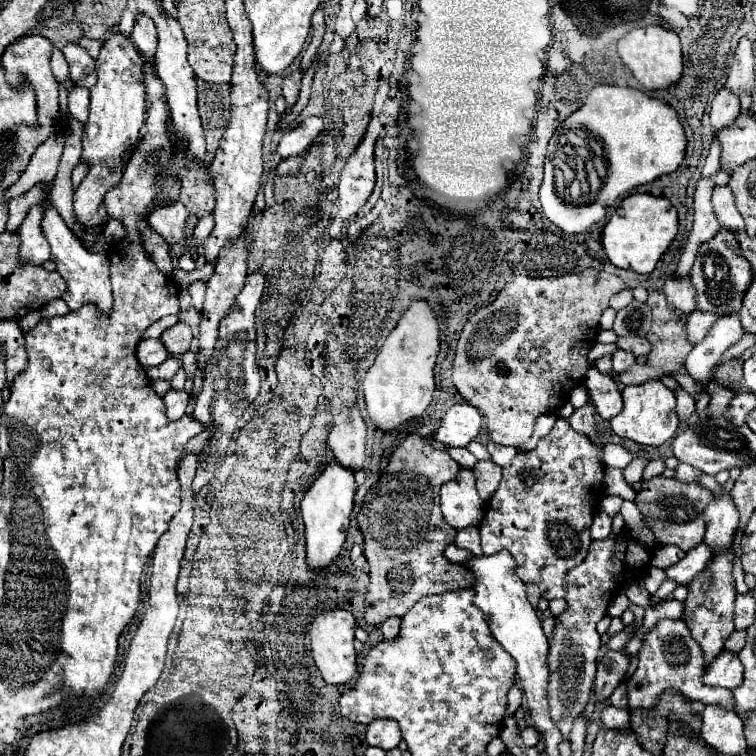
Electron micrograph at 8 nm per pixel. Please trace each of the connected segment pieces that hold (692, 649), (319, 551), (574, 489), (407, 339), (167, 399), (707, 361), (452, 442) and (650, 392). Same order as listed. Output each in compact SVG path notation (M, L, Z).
M660 621L644 639L644 647L638 651L640 663L634 675L628 681L628 709L644 707L650 709L656 705L658 695L666 687L674 687L682 691L690 701L702 701L704 705L720 705L728 711L736 713L736 707L732 707L732 691L728 689L716 689L702 683L702 651L700 645L692 639L688 627L684 621Z
M332 461L304 495L300 511L306 525L306 563L310 571L322 571L324 567L332 565L340 555L350 527L354 493L354 471L342 467L338 461Z
M558 417L558 421L554 423L552 431L550 431L542 441L538 441L536 449L518 453L518 455L514 457L512 465L510 465L510 467L504 467L504 475L502 475L500 487L498 487L498 491L494 493L494 497L488 501L488 505L486 505L486 515L484 515L482 523L480 523L480 537L482 537L482 551L484 551L484 555L494 555L494 553L500 553L502 549L510 551L510 553L514 555L514 559L516 559L516 573L520 575L520 579L522 579L524 583L534 583L534 585L538 585L540 591L542 591L542 597L548 599L548 601L554 599L554 597L564 597L564 595L566 595L566 575L568 575L568 571L574 569L576 565L580 565L580 563L584 561L584 557L586 557L586 553L588 553L588 547L590 547L590 543L592 543L592 537L590 537L592 519L594 519L594 515L596 515L596 511L598 511L600 501L604 499L604 483L602 483L602 481L604 481L604 465L600 463L600 449L598 449L598 445L596 445L592 439L588 439L586 435L576 433L566 419Z
M426 301L412 303L402 315L396 329L384 341L374 365L364 379L364 397L368 419L376 429L390 433L404 421L422 415L434 391L434 361L440 351L440 327Z
M170 389L170 391L164 395L164 403L166 403L166 417L172 419L172 421L178 421L178 419L186 413L188 393L186 393L186 391Z
M736 313L718 317L718 321L708 331L706 339L700 341L686 357L686 373L698 383L710 381L710 369L722 359L722 355L744 337L740 319Z
M468 403L452 405L442 417L440 429L434 433L448 447L466 447L482 431L482 415Z
M646 381L642 385L628 385L622 391L624 409L620 415L610 419L610 427L616 435L632 439L642 445L662 445L674 437L678 429L676 417L676 395L662 381Z

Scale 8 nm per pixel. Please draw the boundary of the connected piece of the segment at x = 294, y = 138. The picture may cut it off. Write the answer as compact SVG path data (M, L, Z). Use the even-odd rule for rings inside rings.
M306 117L302 123L298 123L296 127L288 129L278 147L276 153L286 159L290 155L298 155L302 151L308 149L308 145L312 145L316 141L316 137L322 133L322 117Z

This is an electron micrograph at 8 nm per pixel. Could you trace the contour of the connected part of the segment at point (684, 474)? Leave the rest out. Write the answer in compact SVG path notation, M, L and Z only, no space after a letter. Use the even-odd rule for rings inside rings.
M680 463L676 467L676 479L682 483L698 483L698 477L702 475L702 471L698 467L688 467L688 463Z

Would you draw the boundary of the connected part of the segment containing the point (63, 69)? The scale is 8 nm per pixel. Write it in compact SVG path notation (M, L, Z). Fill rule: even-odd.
M58 47L52 49L50 65L52 65L52 73L54 73L54 77L58 79L58 83L64 85L66 91L72 91L76 85L72 83L72 77L68 75L68 63L66 63L66 59L64 59L64 55L62 55L62 51L60 51Z

